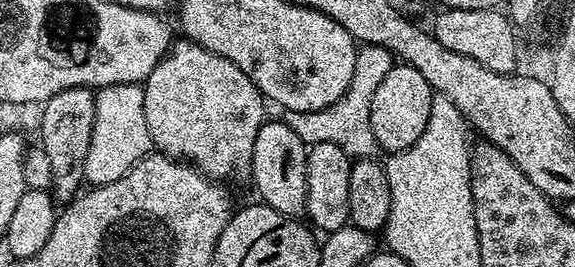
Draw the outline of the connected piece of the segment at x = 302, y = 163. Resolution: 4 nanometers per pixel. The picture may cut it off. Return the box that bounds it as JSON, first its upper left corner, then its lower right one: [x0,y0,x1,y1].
[248,121,307,217]

